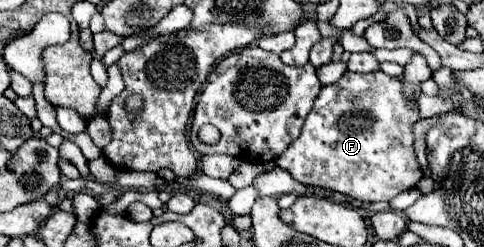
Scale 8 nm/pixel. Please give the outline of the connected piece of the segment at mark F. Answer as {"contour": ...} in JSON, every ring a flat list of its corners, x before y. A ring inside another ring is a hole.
{"contour":[[347,71,335,85,321,89,301,127,301,135,275,159,275,163,303,185,331,189,357,201,389,201,397,193,415,187,423,177,413,153,411,127,415,121,419,121,419,109,411,107,403,97,401,81,397,77,389,77,383,71,365,75]]}

